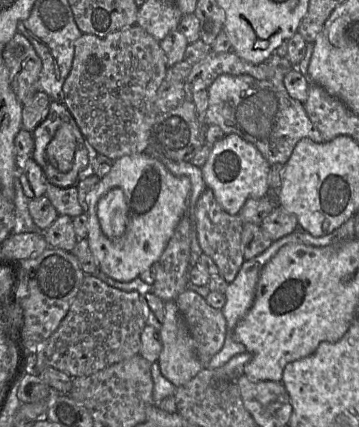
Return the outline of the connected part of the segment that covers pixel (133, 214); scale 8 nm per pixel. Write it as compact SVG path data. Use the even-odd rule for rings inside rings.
M146 153L125 155L114 160L110 172L102 177L86 195L88 207L87 240L99 270L114 280L129 282L149 269L159 260L173 236L176 226L181 218L188 213L190 190L191 184L188 177L173 175L163 163ZM113 188L120 188L123 191L128 207L126 230L118 238L108 238L103 233L97 216L97 203L99 199Z

